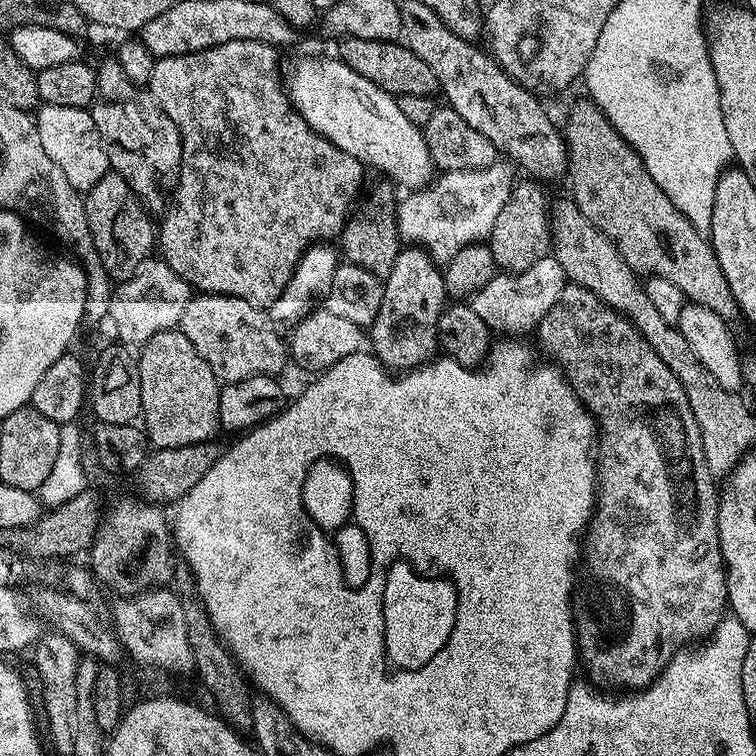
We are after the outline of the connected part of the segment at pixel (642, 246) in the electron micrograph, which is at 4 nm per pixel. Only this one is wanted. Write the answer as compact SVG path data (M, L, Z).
M583 98L584 100L576 100L572 104L572 109L568 112L568 121L565 122L564 128L562 127L562 135L564 143L568 145L568 171L567 175L572 176L572 192L570 192L571 199L575 200L578 210L582 210L582 214L586 214L586 218L590 222L594 222L594 226L598 226L598 230L602 230L602 234L606 234L606 238L610 238L610 242L617 250L622 254L622 258L632 267L633 272L637 274L643 274L645 277L651 278L654 276L666 276L672 279L678 287L684 289L685 293L692 294L696 292L694 296L695 303L704 304L710 310L714 310L718 315L725 318L732 318L732 315L736 316L738 307L734 297L728 293L728 283L720 266L718 264L718 258L714 250L712 249L709 237L700 233L698 229L685 216L680 213L678 209L670 202L670 198L658 185L654 182L654 178L650 178L650 174L646 170L646 166L642 162L642 158L638 158L636 151L628 145L626 141L618 134L618 130L614 130L612 123L602 114L602 110L595 102L590 98Z

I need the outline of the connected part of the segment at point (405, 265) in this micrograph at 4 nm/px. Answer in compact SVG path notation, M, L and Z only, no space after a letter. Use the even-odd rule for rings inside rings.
M419 246L401 247L398 258L394 262L394 270L383 277L384 297L378 310L378 318L370 325L370 348L377 360L389 370L411 370L429 363L437 355L438 341L436 327L438 318L446 307L444 290L444 274L435 260Z

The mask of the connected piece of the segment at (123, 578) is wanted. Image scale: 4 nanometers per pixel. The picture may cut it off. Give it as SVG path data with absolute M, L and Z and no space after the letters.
M133 494L133 496L126 496L118 501L116 501L108 510L108 507L107 507L107 510L103 513L103 516L102 516L102 519L100 521L100 529L96 531L96 537L94 538L94 542L92 543L92 546L91 546L91 549L90 549L90 555L92 555L92 566L90 565L90 568L91 568L91 571L94 573L94 576L95 576L95 579L97 581L99 581L99 583L101 584L104 583L106 587L108 588L113 588L114 591L116 591L115 595L117 597L122 597L122 596L134 596L136 595L136 593L138 592L147 592L149 588L158 588L158 587L161 587L161 586L168 586L168 585L171 585L173 583L173 580L174 580L174 563L172 564L172 552L173 552L173 556L174 556L174 550L173 550L173 535L170 533L170 520L169 520L169 517L168 517L168 520L166 517L164 517L164 512L165 512L165 509L163 507L160 507L160 506L157 506L143 498L141 498L139 495L136 495L136 494Z

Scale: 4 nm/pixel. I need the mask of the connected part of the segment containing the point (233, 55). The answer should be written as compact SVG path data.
M239 40L226 42L222 46L214 46L210 50L201 52L191 52L181 56L162 56L157 59L154 74L150 74L150 82L146 85L147 91L152 93L153 98L162 106L162 110L166 110L174 126L178 126L184 143L180 182L174 189L176 201L173 204L171 201L170 207L163 213L164 221L161 224L159 221L158 224L159 255L183 280L187 280L193 289L204 294L218 292L222 296L237 296L262 309L267 309L286 290L286 284L290 282L307 248L317 242L331 241L331 236L332 239L339 237L344 231L344 223L348 221L357 203L356 195L364 184L364 172L366 173L365 165L360 164L358 158L346 154L346 150L338 150L334 142L319 136L292 107L285 85L276 77L276 52L277 49L266 42Z

